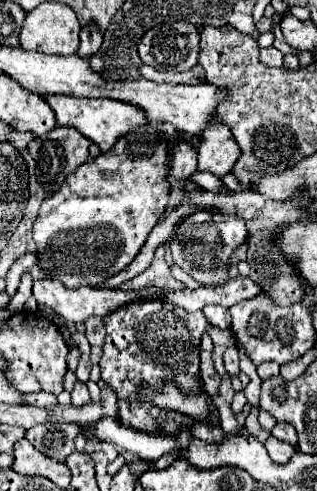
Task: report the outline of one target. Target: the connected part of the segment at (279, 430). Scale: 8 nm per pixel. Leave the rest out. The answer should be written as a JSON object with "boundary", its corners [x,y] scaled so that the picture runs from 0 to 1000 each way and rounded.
{"boundary":[[[874,864],[874,868],[855,876],[855,884],[861,884],[868,892],[880,892],[880,896],[893,896],[893,900],[912,900],[918,908],[937,912],[937,880],[931,880],[931,872],[924,872],[918,864]]]}

